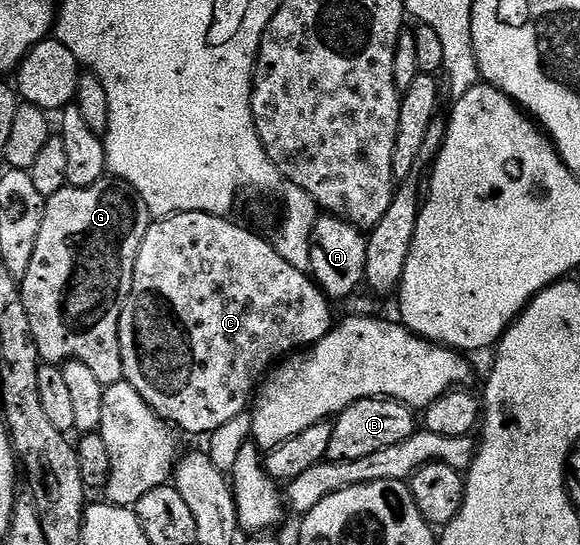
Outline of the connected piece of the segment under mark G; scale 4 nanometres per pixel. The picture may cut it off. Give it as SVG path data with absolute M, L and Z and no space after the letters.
M106 176L87 188L67 184L55 192L55 196L46 198L43 228L39 228L39 240L35 240L35 256L31 256L25 277L20 279L23 308L27 308L27 320L31 320L31 334L35 336L35 348L42 363L82 362L95 372L104 387L124 379L119 320L125 302L131 296L135 260L143 236L149 231L150 221L151 215L140 192L112 176Z

